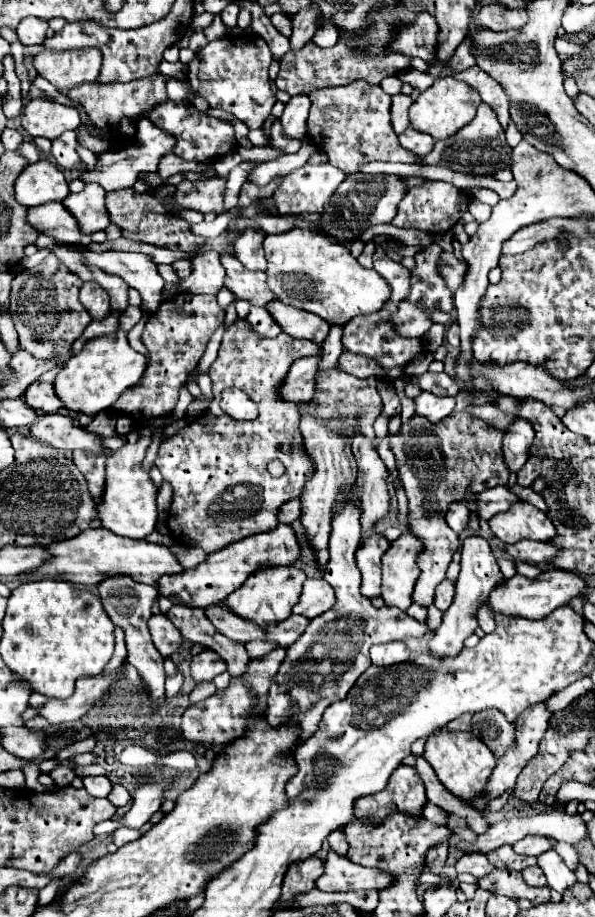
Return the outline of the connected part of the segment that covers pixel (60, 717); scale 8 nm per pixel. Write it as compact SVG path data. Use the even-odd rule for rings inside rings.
M97 675L89 679L77 679L75 693L69 699L47 699L47 703L39 709L39 715L45 717L51 725L59 725L65 721L81 719L109 689L109 685L117 679L117 675Z

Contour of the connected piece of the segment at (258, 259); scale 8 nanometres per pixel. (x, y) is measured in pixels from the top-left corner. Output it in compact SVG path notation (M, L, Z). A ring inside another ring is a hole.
M247 227L239 233L239 237L233 243L233 251L237 255L237 259L249 267L249 269L257 269L257 271L265 271L265 253L263 253L263 239L265 233L257 227Z

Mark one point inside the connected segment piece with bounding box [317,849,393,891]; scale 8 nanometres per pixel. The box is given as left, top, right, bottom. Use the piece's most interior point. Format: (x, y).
(340, 874)

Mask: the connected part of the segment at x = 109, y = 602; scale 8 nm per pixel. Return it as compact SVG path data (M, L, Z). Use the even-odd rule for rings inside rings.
M109 577L103 583L99 583L97 589L99 589L99 597L101 597L101 603L103 603L107 615L125 633L125 643L127 643L127 649L129 649L127 661L139 671L141 679L149 687L151 701L163 703L165 701L163 657L155 649L155 645L151 641L151 635L149 635L149 629L147 629L147 619L151 617L151 605L153 605L155 597L159 595L157 589L149 587L149 585L143 585L143 583L135 583L131 577Z

